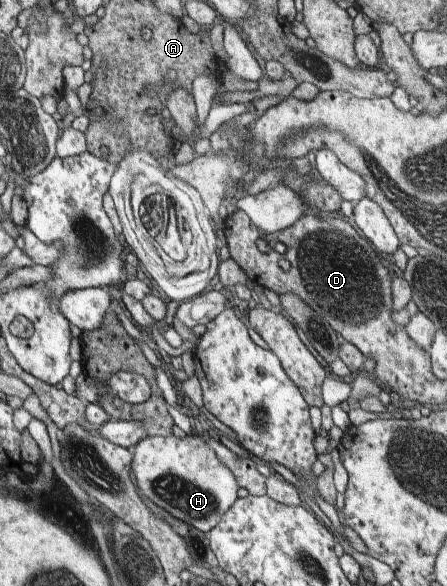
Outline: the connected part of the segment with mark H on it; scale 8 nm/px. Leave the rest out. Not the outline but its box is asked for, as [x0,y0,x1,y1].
[134,433,240,534]

